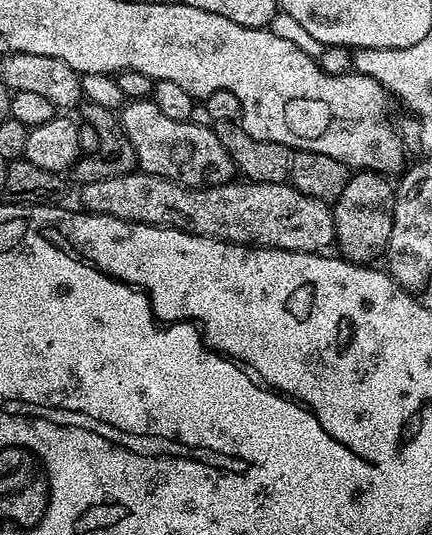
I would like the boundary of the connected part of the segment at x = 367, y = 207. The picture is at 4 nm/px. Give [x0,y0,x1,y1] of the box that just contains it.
[335,170,395,265]

